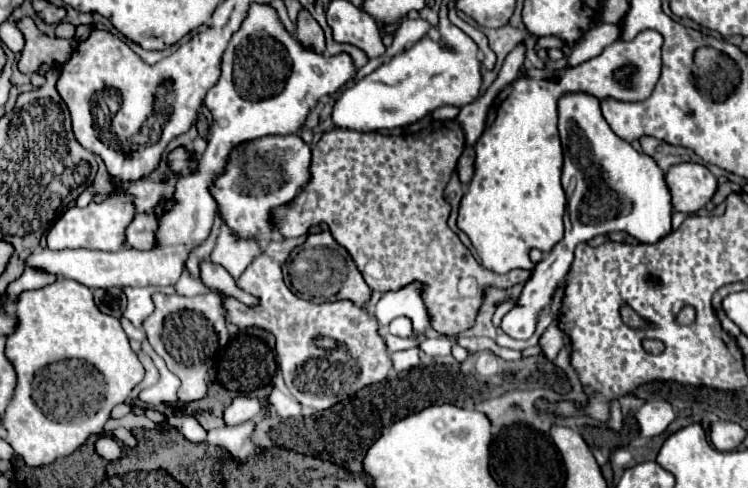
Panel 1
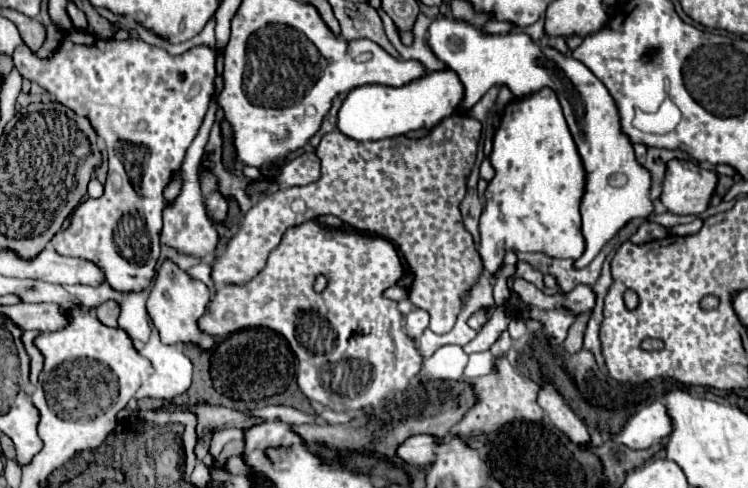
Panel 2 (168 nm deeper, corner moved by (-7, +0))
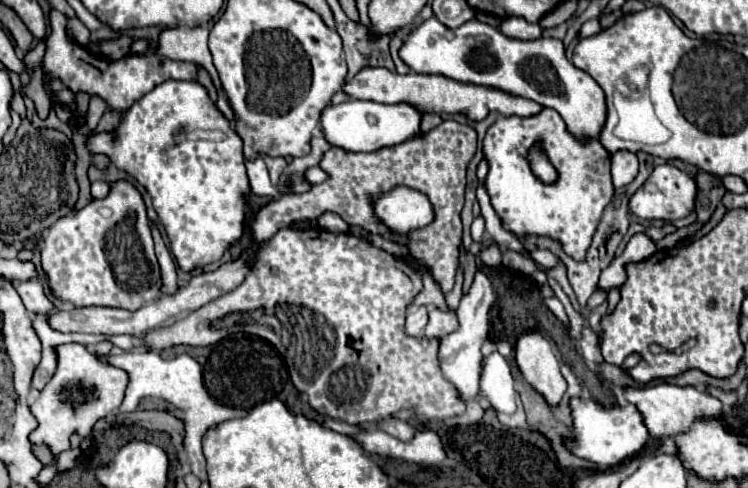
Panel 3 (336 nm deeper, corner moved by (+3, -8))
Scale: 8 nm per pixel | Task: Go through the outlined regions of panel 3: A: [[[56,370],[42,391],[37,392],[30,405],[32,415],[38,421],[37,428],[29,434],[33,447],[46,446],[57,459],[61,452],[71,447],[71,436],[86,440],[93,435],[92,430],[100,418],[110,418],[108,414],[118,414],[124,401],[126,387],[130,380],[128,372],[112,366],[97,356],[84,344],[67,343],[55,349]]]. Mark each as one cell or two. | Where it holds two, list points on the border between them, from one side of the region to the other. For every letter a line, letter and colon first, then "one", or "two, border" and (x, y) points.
A: one

